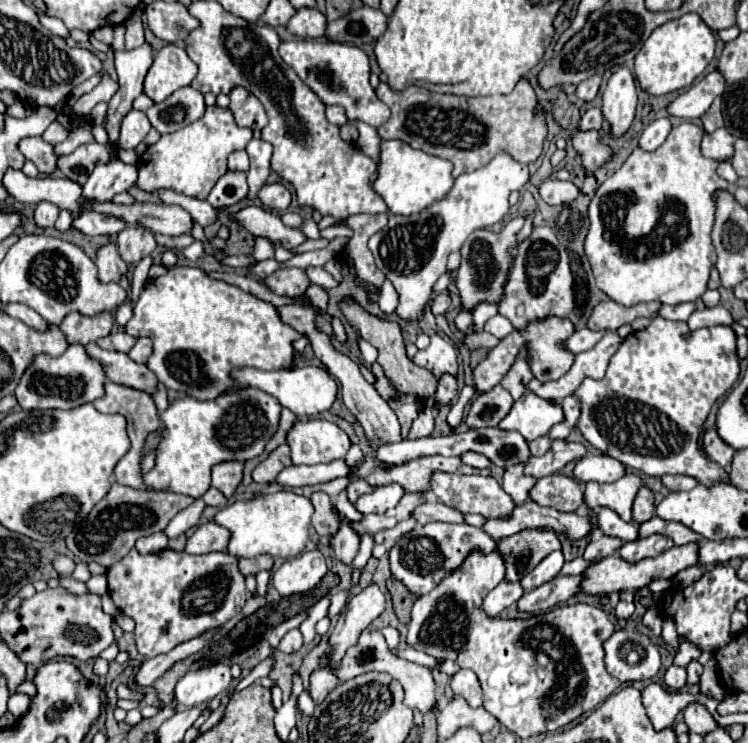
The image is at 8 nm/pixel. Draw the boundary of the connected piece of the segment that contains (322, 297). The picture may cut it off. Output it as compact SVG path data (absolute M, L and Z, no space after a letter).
M311 284L311 286L307 288L305 296L309 298L309 302L313 304L313 308L317 308L317 310L327 310L327 302L329 302L329 298L327 298L327 292L325 292L321 286Z

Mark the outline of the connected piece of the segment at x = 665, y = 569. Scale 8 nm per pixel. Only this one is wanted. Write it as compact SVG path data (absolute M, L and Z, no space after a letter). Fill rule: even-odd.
M683 544L683 546L673 546L667 552L659 554L657 558L643 558L639 562L627 562L619 554L611 554L595 564L589 566L585 572L585 580L581 584L583 592L601 596L601 594L611 594L611 592L621 592L621 590L639 590L643 586L649 586L657 578L673 578L677 572L699 564L699 544Z

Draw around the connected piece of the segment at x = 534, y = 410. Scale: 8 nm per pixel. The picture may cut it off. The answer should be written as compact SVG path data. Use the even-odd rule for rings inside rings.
M525 392L511 408L509 416L501 420L503 430L517 430L523 434L523 438L535 440L539 436L545 436L555 424L565 422L565 414L561 404L543 400L535 396L535 392Z

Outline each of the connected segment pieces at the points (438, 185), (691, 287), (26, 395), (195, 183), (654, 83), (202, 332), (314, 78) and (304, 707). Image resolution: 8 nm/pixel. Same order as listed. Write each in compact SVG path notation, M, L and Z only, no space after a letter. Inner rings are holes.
M383 140L379 146L379 166L377 180L373 182L373 190L385 200L391 214L415 214L445 196L453 184L451 162L431 156L423 150L417 150L401 140Z
M693 122L675 126L667 140L653 152L635 148L623 166L607 178L589 204L589 232L585 240L585 254L593 268L597 286L615 302L633 306L639 302L657 300L661 304L681 304L701 298L707 290L709 270L715 264L715 248L711 242L711 230L715 222L715 194L729 190L727 180L717 174L717 160L705 158L699 152L699 144L705 130ZM651 196L661 202L659 216L651 220Z
M71 344L59 358L37 356L31 368L27 368L27 372L23 374L15 396L23 410L69 410L103 396L105 380L107 378L103 374L101 364L97 360L91 360L81 344Z
M217 104L207 106L203 118L173 134L163 134L159 142L145 150L145 154L137 162L137 186L145 192L169 188L179 194L205 200L215 182L227 172L227 156L235 150L243 150L251 138L253 132L249 128L239 128L229 108L221 108Z
M683 14L653 30L645 40L643 48L635 56L633 72L647 94L661 96L675 90L683 90L693 84L693 80L709 66L715 56L715 36L699 14Z
M179 266L169 268L165 276L145 286L125 332L153 340L153 354L147 366L159 382L203 402L243 388L231 378L233 366L253 366L259 370L291 368L297 358L293 342L301 338L295 328L281 320L273 304L257 300L227 282L211 280L201 268Z
M291 40L281 42L279 54L327 106L343 106L349 120L357 118L367 122L369 126L379 126L389 120L389 108L377 98L375 90L369 84L369 58L361 48L335 42Z
M303 690L303 692L299 694L299 708L301 708L301 712L307 714L307 716L311 716L311 712L315 710L315 700L313 700L313 696L311 696L309 690Z

